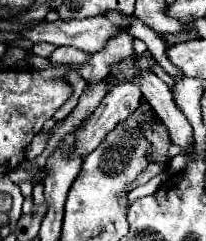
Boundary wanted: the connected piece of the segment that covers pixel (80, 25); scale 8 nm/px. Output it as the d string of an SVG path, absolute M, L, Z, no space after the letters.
M89 17L89 19L57 19L53 23L43 21L31 31L23 31L33 43L47 41L53 45L71 45L85 53L99 51L119 27L111 25L109 19Z

